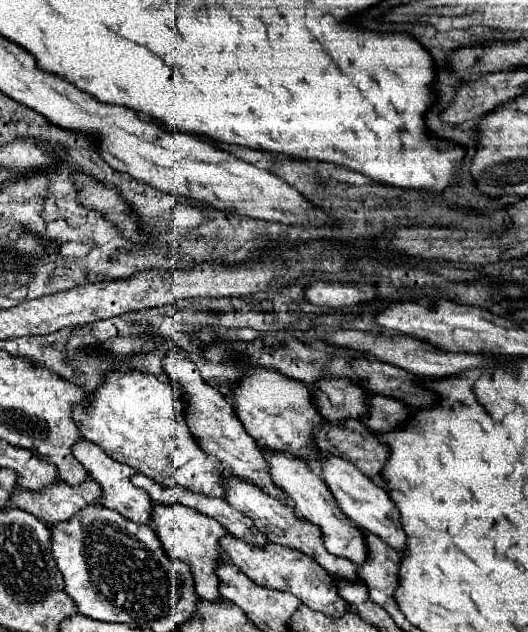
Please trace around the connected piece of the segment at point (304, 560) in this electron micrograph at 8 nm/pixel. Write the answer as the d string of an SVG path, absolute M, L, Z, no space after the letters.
M227 534L219 540L219 546L227 558L241 568L243 574L247 574L253 582L265 584L265 588L277 588L281 592L291 592L297 596L303 604L307 604L313 610L325 612L329 616L343 616L345 610L345 600L337 594L337 588L331 580L331 576L307 554L303 554L297 548L285 548L281 544L265 544L265 546L255 546L247 544L243 540L237 540L235 536Z

